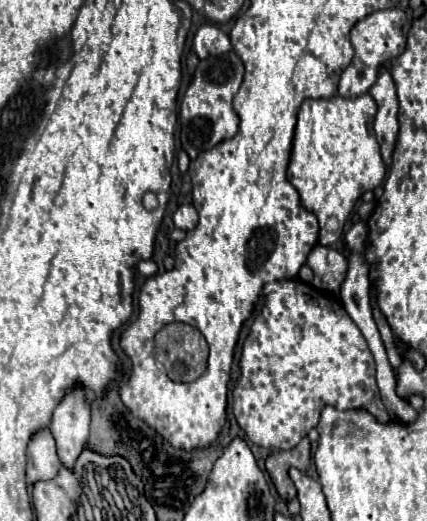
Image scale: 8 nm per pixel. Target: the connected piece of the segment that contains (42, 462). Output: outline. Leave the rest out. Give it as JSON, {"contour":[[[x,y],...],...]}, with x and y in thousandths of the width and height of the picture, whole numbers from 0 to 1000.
{"contour":[[[96,825],[68,848],[68,887],[63,887],[63,929],[77,933],[91,921],[119,921],[138,910],[143,887],[133,879],[129,845],[115,825]]]}

